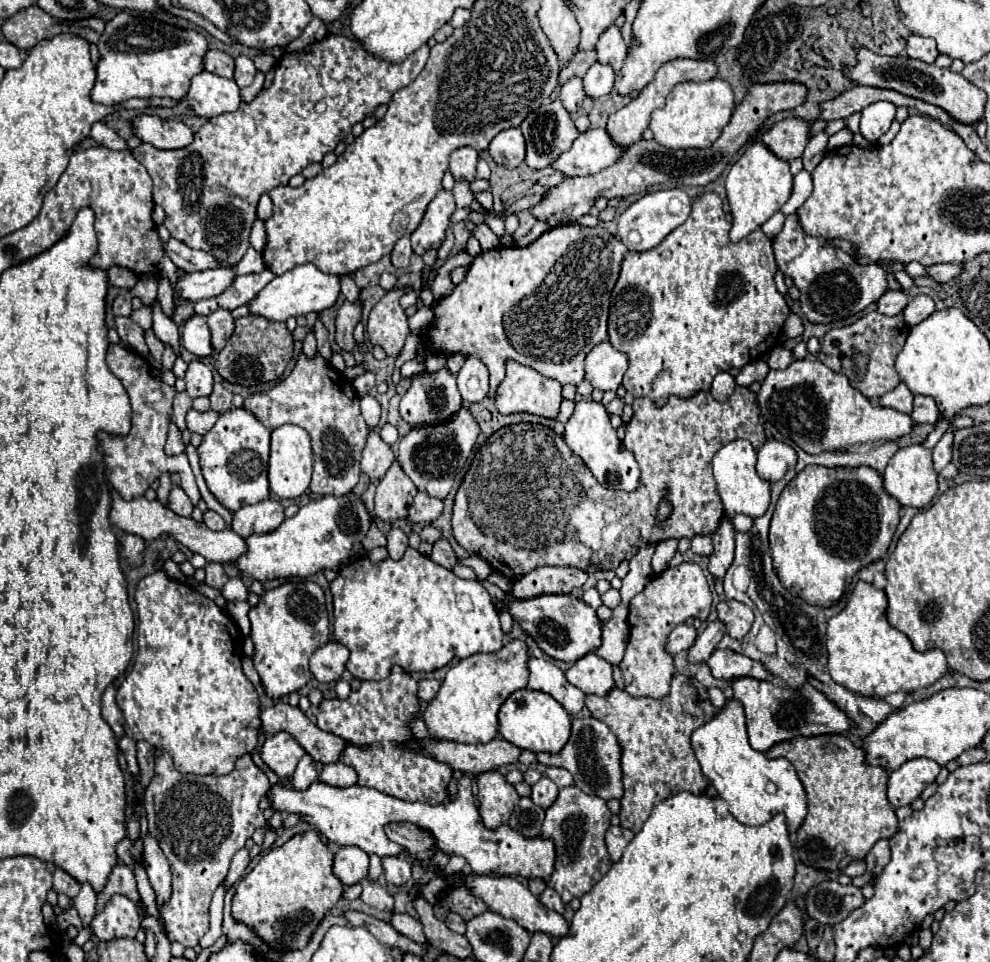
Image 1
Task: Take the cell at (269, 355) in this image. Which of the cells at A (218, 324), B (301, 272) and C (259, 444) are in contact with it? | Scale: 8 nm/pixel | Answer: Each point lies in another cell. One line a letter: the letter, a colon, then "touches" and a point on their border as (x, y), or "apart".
A: touches (229, 338)
B: touches (268, 319)
C: apart

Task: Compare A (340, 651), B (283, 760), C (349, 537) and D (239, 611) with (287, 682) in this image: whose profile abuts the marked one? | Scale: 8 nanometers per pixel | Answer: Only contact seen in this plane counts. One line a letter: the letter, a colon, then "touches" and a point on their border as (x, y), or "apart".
A: touches (311, 655)
B: apart
C: touches (298, 579)
D: touches (249, 621)

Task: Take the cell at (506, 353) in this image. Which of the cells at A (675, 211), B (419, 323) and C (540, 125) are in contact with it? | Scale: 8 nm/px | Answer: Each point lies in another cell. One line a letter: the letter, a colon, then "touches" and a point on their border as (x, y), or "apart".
A: touches (622, 242)
B: touches (431, 318)
C: apart

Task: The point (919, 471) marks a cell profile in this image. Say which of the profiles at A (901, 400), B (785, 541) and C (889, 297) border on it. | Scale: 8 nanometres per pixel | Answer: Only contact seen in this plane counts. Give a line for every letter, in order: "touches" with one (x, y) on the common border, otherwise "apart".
A: apart
B: touches (888, 493)
C: apart

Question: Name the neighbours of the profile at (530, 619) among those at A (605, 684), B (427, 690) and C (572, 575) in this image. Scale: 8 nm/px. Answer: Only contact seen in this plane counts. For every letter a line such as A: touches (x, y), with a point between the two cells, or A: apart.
A: touches (582, 656)
B: apart
C: touches (538, 595)

